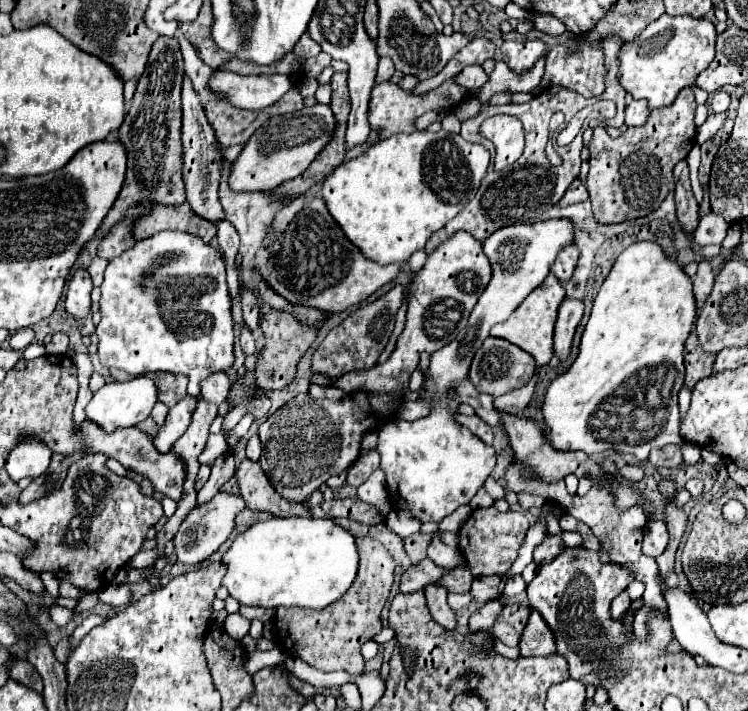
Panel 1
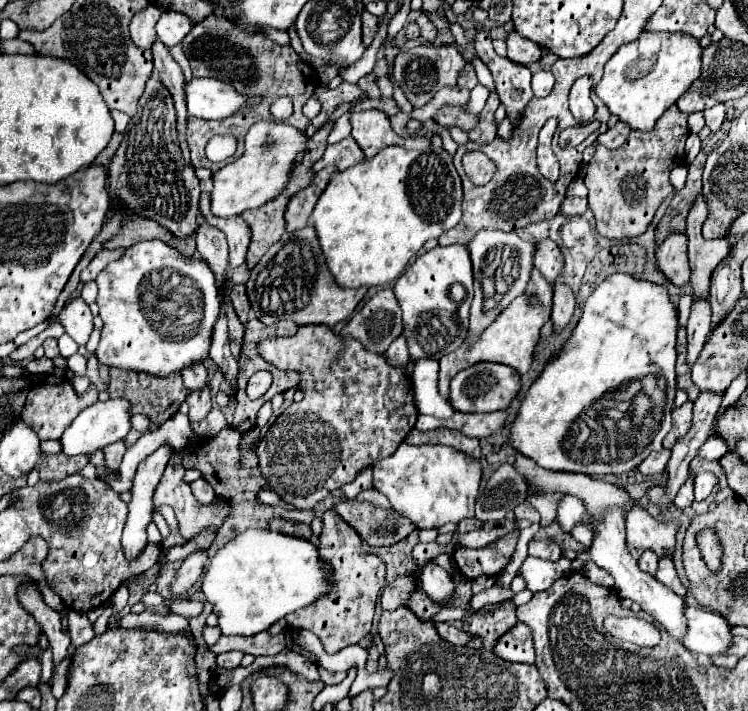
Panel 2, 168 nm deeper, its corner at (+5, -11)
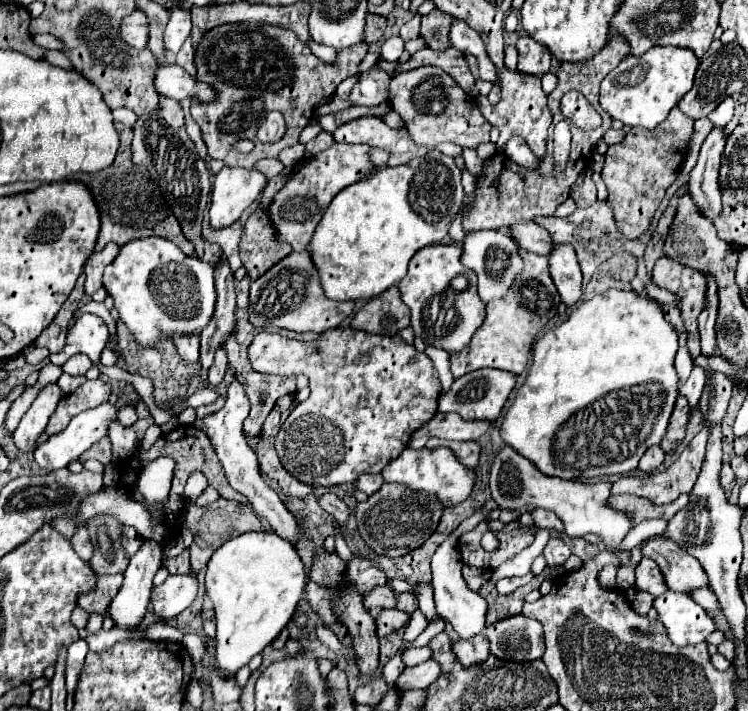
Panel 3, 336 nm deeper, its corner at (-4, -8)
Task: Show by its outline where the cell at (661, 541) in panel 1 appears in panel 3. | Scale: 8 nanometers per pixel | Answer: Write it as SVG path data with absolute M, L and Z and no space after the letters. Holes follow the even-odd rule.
M642 557L642 561L636 567L636 587L652 593L654 597L668 591L662 571L658 569L658 565L652 559L646 559L646 557Z

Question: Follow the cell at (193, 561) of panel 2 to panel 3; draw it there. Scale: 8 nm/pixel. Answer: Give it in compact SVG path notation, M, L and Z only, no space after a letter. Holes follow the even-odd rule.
M194 573L190 575L174 575L168 577L160 587L152 591L152 605L158 617L170 619L182 613L196 599L198 579Z

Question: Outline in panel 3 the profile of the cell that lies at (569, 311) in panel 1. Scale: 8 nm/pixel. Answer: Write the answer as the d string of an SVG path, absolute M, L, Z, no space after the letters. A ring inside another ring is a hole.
M556 245L554 253L550 253L550 273L562 301L566 307L572 307L582 295L582 273L574 249L568 245Z

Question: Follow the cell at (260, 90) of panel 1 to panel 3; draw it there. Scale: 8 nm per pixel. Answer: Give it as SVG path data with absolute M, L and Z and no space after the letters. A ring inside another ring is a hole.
M160 65L154 85L160 95L172 97L176 101L198 99L198 103L214 103L218 99L218 91L212 85L196 81L178 65Z

